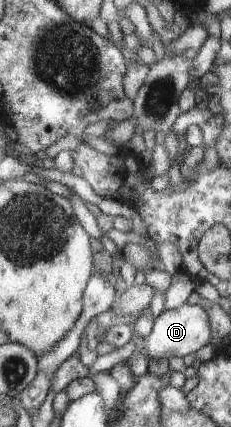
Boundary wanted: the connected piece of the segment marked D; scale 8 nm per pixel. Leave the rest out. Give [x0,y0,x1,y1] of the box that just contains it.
[142,300,212,361]

